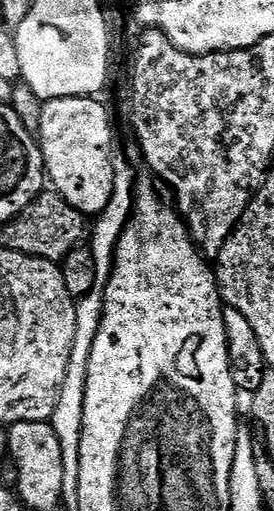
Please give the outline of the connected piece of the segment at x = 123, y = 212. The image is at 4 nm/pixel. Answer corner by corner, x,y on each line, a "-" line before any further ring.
116,160
114,164
113,195
105,207
105,211
101,211
94,218
93,228
89,233
89,248
97,263
97,285
93,287
93,291
89,295
78,298
75,307
77,311
77,335
73,339
73,355
69,355
69,371
65,375
61,395
57,399
57,407
50,420
53,431
57,431
57,439
61,442
61,463
67,483
75,483
79,480
81,431
83,430
83,416
85,415
85,383
87,382
89,351
93,351
93,339
99,330
99,321
103,318
103,290
111,277
111,262
115,259
115,244
118,243
123,228
131,219
133,194
137,184
136,174
131,174
131,169
125,162

